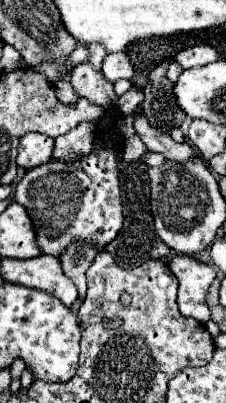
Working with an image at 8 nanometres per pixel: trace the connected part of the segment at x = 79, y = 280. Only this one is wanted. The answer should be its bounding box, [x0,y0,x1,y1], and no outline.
[60,245,100,303]

